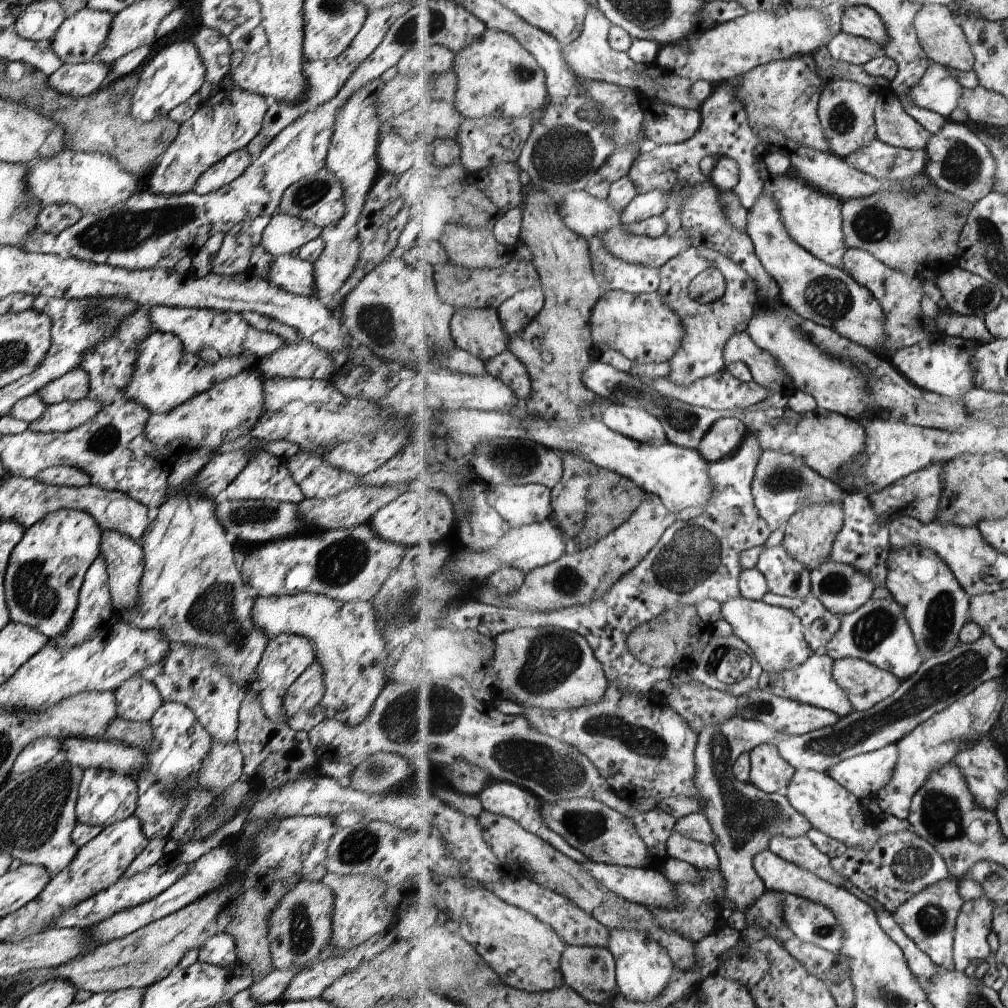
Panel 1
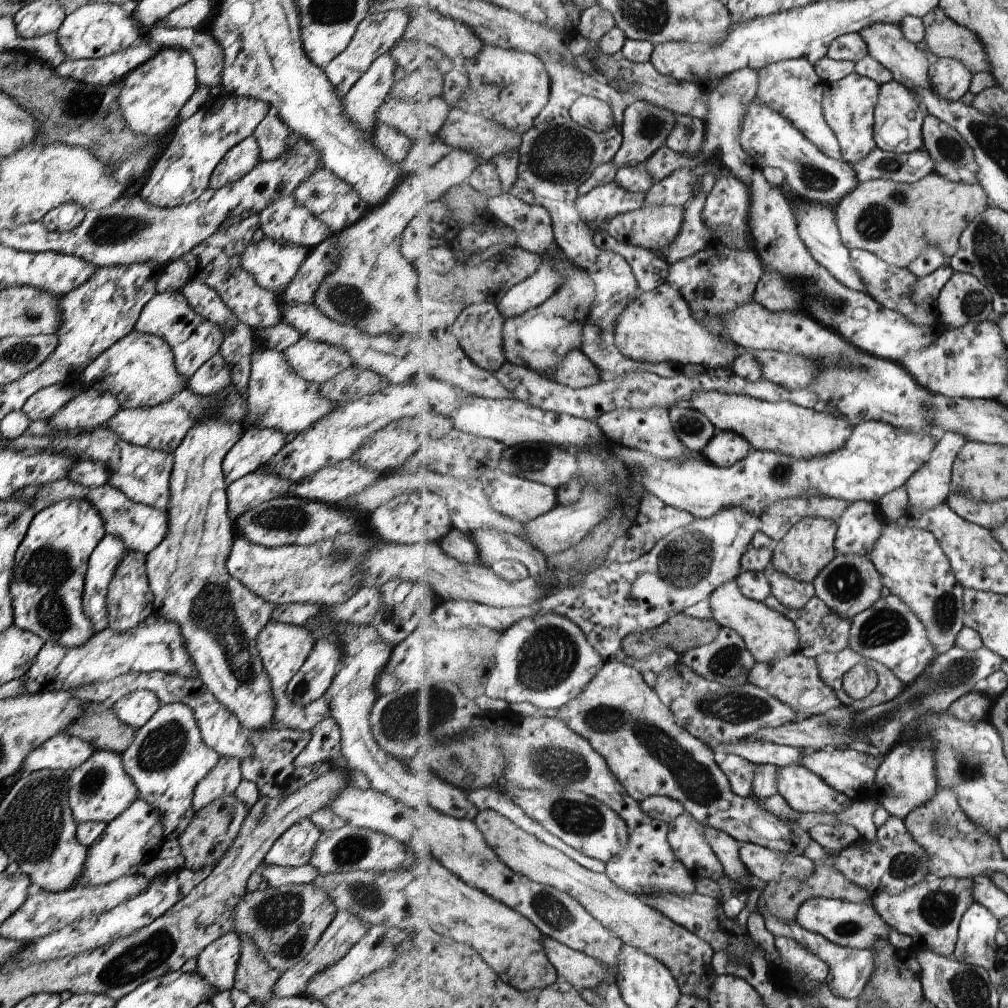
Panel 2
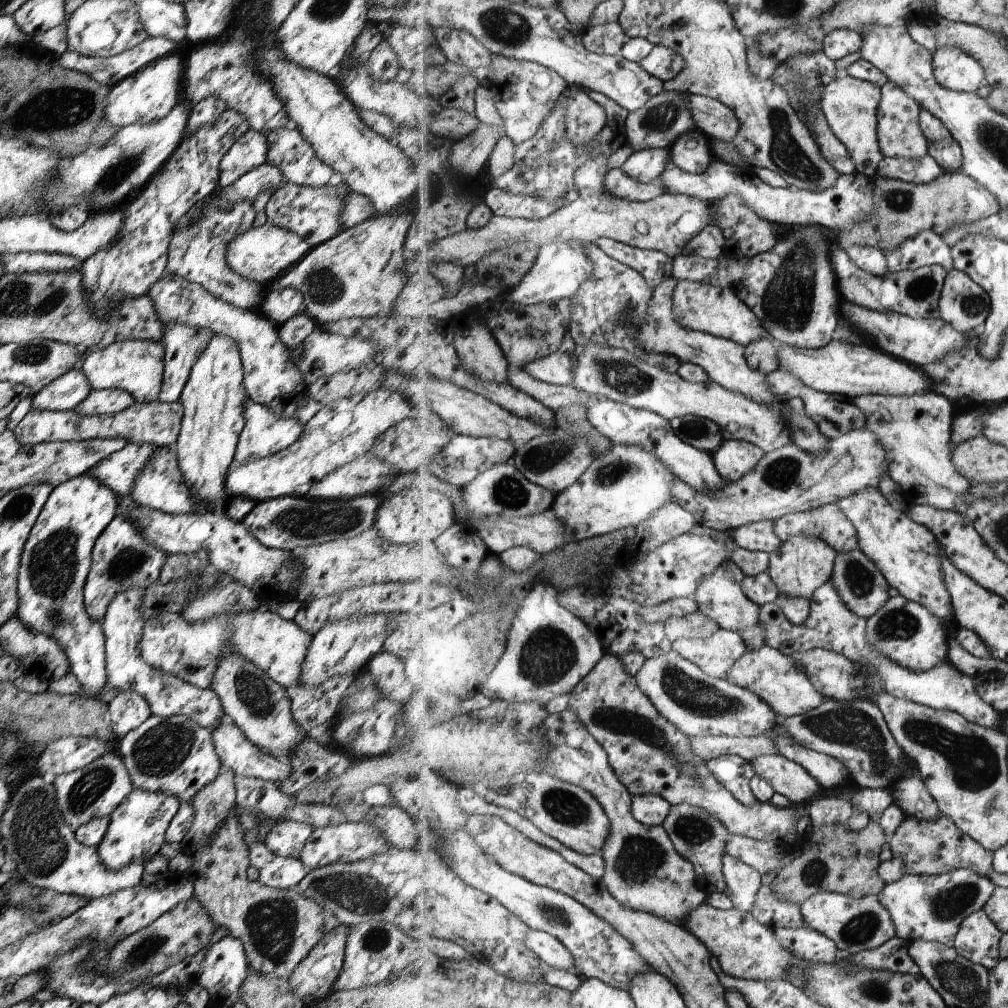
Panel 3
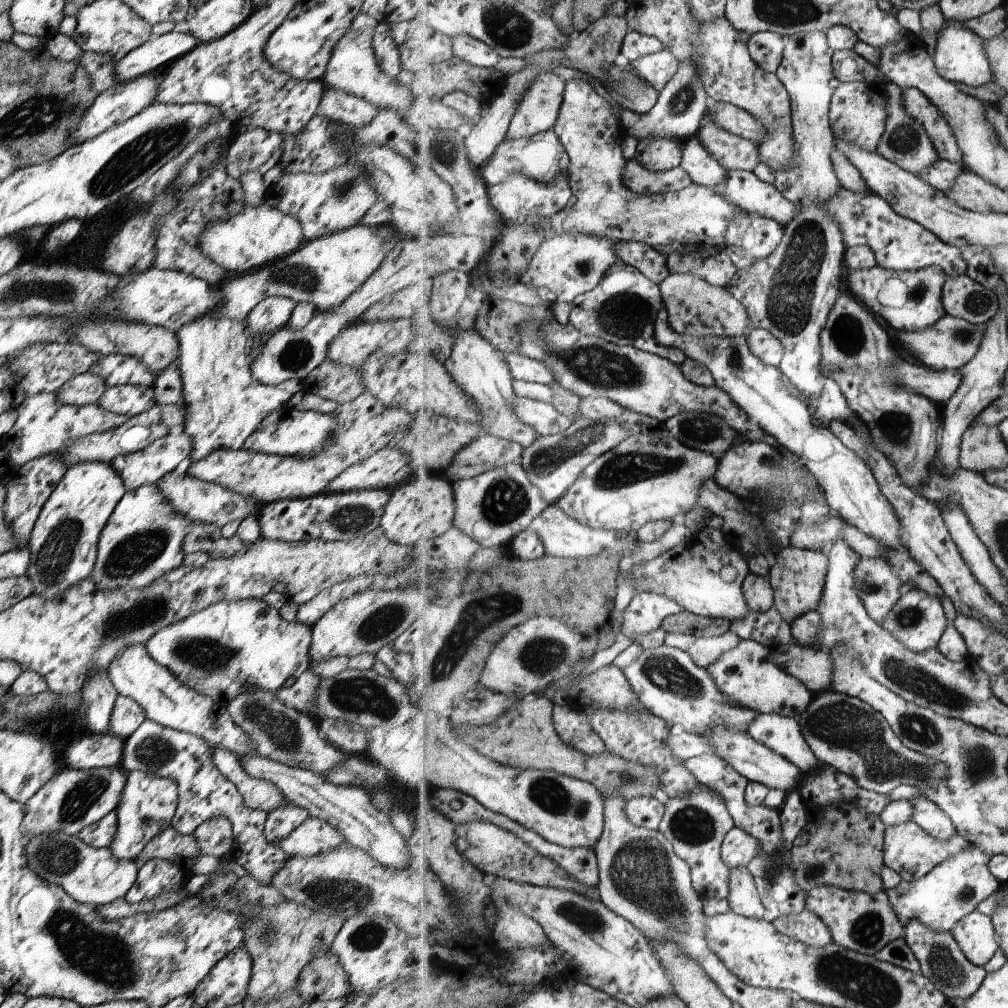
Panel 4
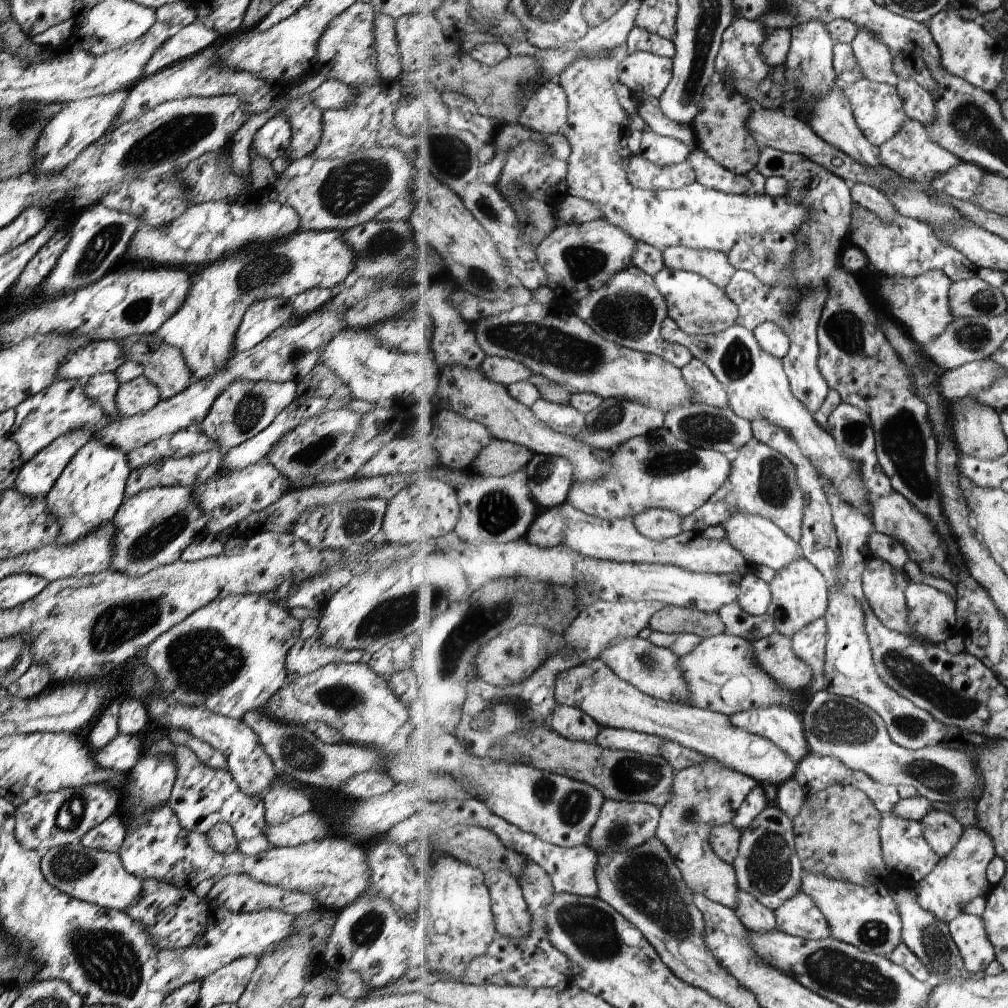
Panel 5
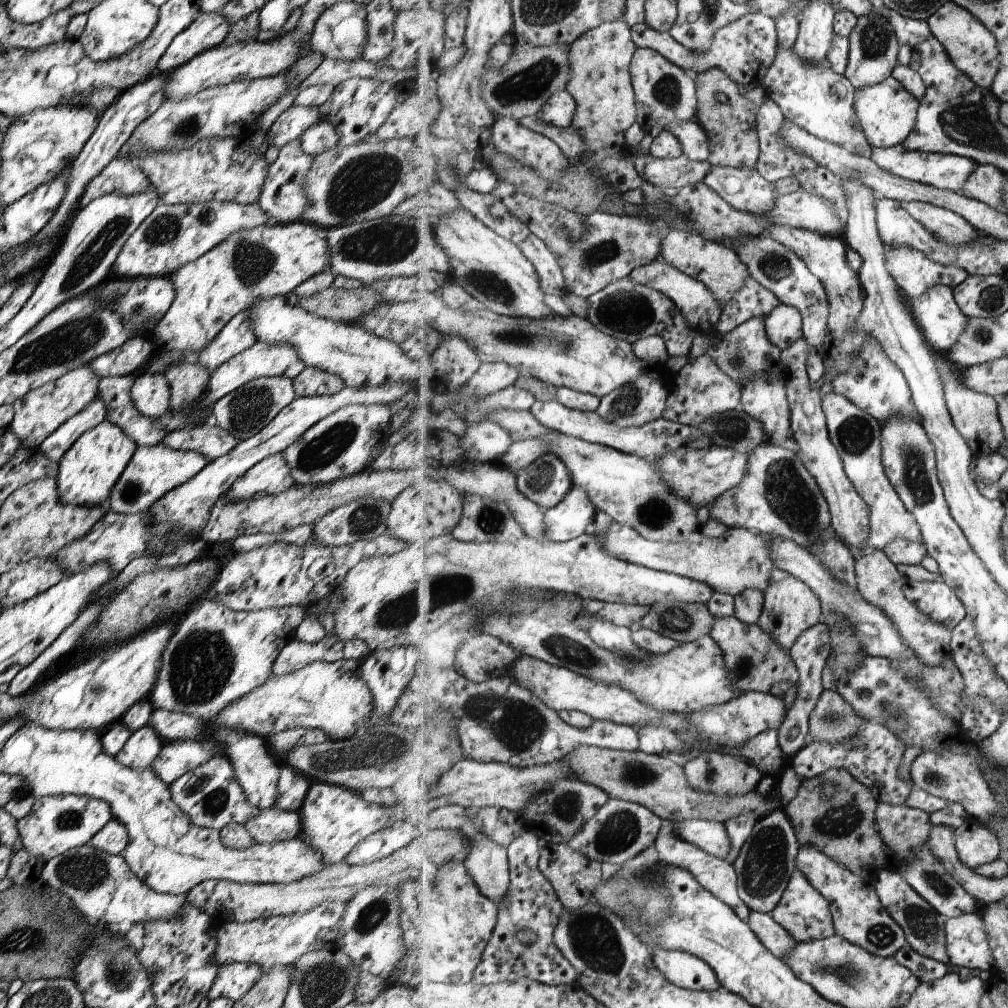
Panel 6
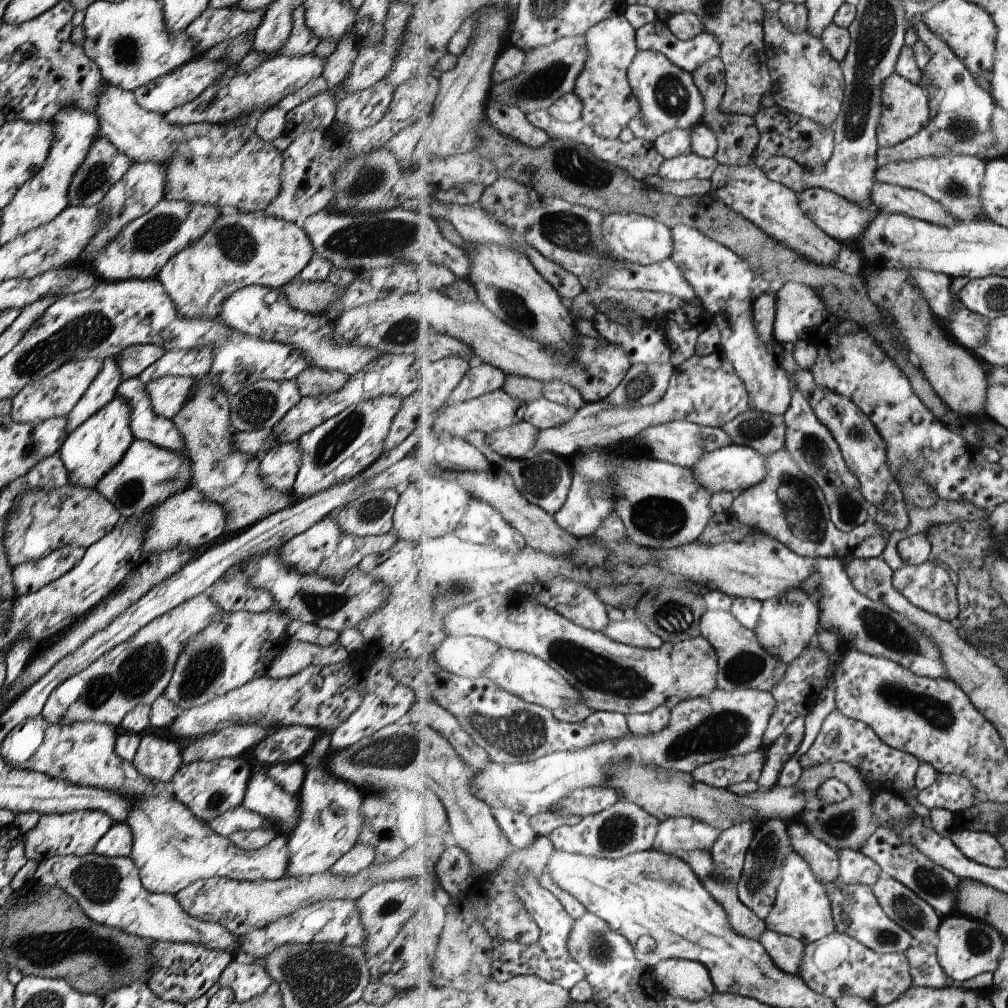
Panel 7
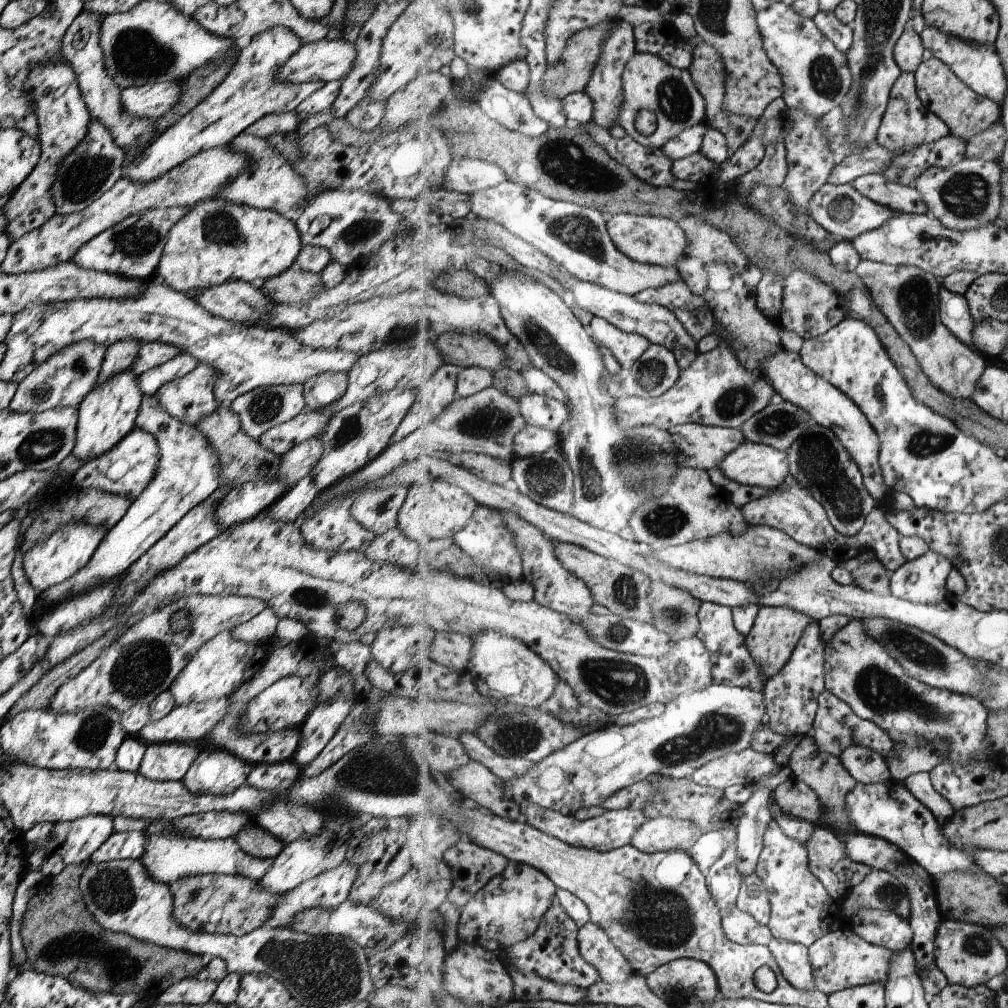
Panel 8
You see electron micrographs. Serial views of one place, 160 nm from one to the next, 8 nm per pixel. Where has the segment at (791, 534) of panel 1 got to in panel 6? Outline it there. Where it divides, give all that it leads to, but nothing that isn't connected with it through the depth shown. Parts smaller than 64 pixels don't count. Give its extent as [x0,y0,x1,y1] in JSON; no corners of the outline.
[758,575,823,652]

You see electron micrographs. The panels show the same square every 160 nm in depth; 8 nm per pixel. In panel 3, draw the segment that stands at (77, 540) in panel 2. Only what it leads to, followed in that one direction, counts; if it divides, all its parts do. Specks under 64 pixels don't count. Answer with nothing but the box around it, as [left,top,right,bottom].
[15,473,116,700]

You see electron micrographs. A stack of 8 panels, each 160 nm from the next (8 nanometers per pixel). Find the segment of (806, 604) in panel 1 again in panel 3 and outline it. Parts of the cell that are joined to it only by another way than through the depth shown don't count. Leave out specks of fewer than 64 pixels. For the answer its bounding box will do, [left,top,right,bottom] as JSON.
[762,583,1003,728]

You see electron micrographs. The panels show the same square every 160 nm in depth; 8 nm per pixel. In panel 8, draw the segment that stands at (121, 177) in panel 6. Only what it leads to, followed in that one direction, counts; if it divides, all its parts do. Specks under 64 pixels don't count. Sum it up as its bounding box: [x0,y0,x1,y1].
[49,118,125,215]

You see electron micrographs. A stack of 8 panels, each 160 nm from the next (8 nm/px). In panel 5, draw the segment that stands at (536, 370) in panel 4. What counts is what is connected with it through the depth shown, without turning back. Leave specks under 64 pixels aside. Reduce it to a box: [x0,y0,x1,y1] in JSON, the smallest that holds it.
[479,355,535,387]

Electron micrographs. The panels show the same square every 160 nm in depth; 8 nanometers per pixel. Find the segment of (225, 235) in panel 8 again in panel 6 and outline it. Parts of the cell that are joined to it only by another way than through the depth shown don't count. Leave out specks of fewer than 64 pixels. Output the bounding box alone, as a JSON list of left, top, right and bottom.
[150,222,330,353]

